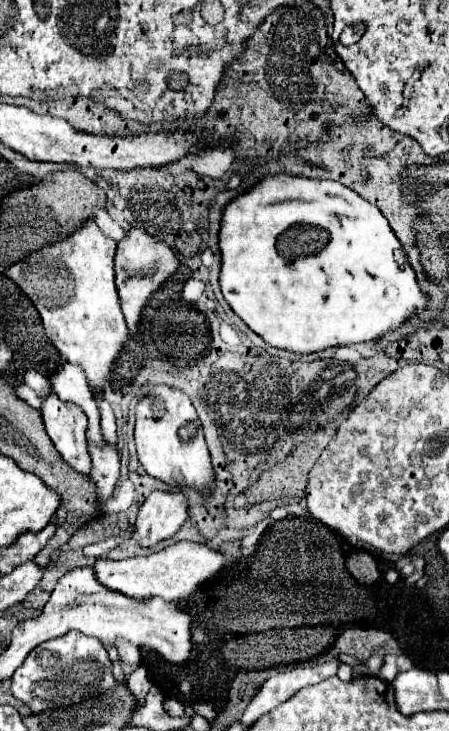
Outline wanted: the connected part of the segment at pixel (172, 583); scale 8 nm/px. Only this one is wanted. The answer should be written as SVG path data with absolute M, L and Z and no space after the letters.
M180 541L148 557L132 557L122 561L98 559L94 565L94 575L100 585L104 585L110 591L122 593L130 599L146 601L152 597L162 597L164 601L176 601L194 593L194 589L202 581L208 581L210 577L214 577L214 573L218 573L222 565L226 565L226 559L222 553L212 551L204 543Z

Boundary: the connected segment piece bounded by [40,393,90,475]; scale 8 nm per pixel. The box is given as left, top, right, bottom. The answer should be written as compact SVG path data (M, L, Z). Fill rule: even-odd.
M50 393L46 397L46 401L42 403L40 407L42 411L42 419L44 419L44 425L46 425L46 433L48 437L52 439L52 443L56 445L58 453L62 455L62 459L72 467L76 469L78 473L82 475L88 475L90 473L90 457L86 455L86 427L88 427L88 419L86 415L82 413L80 407L76 407L74 403L64 403L58 399L56 393Z

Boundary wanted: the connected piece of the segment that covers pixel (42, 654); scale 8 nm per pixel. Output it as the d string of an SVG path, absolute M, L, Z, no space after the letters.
M70 631L62 637L38 645L26 657L26 661L16 669L12 677L12 693L16 699L26 703L32 713L40 713L46 709L82 703L86 699L102 695L104 691L112 691L114 681L112 663L100 641L86 637L84 633Z

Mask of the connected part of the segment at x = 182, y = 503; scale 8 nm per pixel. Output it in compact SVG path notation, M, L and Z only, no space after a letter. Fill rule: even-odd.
M154 491L140 505L136 517L136 541L142 547L152 547L158 541L172 537L188 517L186 497L182 493Z

